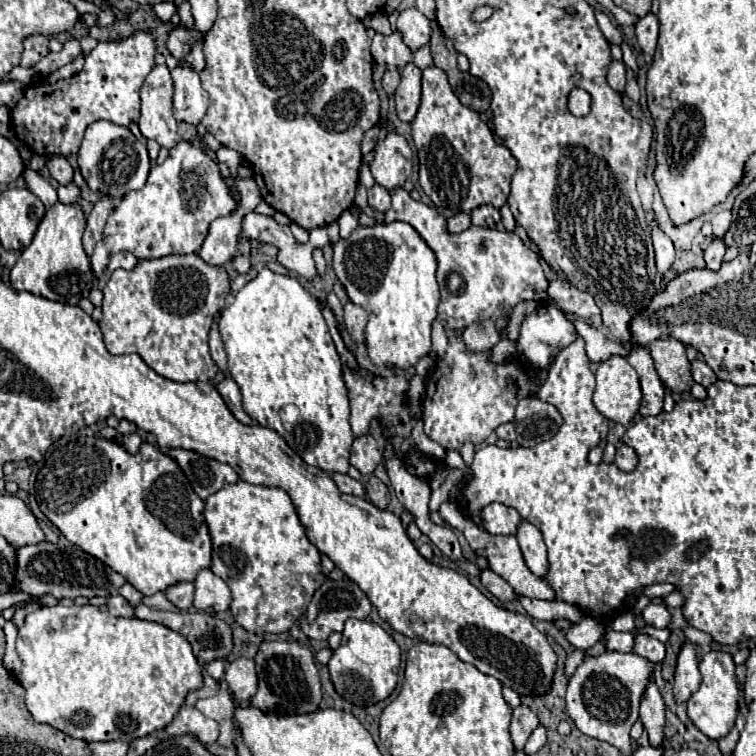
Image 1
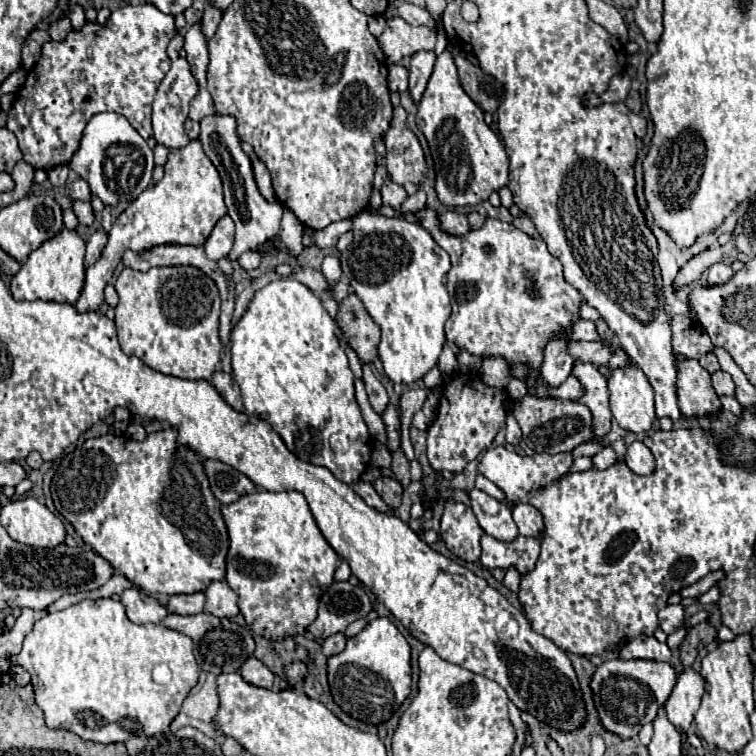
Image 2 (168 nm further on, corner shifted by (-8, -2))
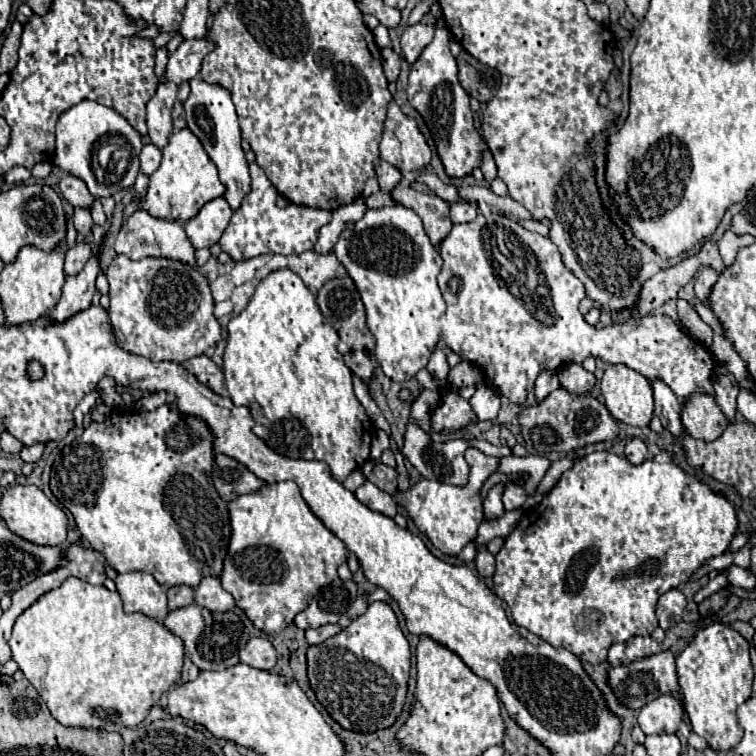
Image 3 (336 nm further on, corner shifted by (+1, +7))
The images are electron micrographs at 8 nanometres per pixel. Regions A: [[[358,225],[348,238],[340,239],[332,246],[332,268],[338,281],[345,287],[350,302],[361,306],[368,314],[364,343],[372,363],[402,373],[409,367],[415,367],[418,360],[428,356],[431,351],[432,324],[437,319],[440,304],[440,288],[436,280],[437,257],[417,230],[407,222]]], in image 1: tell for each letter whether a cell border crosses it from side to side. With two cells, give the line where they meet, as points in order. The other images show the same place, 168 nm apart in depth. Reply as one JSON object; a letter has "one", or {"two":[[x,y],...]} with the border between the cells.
{"A":"one"}

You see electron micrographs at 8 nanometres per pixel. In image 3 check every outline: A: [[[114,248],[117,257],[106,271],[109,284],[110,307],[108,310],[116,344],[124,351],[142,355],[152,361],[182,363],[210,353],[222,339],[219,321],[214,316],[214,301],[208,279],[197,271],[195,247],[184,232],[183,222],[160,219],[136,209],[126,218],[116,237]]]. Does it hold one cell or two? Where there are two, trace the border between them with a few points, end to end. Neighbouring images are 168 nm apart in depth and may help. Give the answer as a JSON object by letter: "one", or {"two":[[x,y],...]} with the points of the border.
{"A":{"two":[[117,254],[125,254],[134,260],[145,256],[162,256],[181,260],[196,268]]}}

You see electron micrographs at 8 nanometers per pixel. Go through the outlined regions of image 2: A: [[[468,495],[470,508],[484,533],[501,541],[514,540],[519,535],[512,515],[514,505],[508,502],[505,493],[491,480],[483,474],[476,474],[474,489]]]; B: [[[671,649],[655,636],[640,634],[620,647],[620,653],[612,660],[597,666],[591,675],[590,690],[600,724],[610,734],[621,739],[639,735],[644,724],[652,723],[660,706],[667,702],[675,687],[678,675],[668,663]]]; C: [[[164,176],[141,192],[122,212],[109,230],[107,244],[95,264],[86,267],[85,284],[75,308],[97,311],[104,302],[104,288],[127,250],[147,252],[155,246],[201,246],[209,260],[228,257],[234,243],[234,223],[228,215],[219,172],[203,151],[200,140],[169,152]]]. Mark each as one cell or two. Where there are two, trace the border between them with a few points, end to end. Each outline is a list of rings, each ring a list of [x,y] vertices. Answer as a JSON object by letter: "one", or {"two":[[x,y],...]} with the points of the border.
{"A":{"two":[[474,489],[481,489],[487,494],[503,501],[511,509]]},"B":{"two":[[617,657],[622,659],[657,659],[667,662]]},"C":{"two":[[227,215],[212,228],[203,246]]}}

